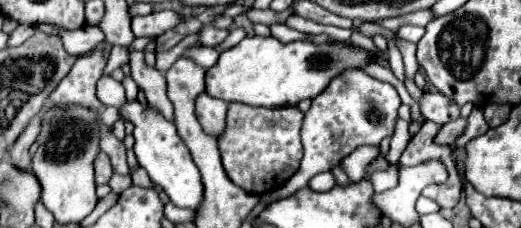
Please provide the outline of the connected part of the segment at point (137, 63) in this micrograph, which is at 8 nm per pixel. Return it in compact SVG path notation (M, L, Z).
M130 51L130 67L132 67L132 77L146 91L146 99L152 107L156 107L166 119L172 121L172 103L164 91L166 79L164 73L158 71L156 67L146 65L144 53L140 51Z

